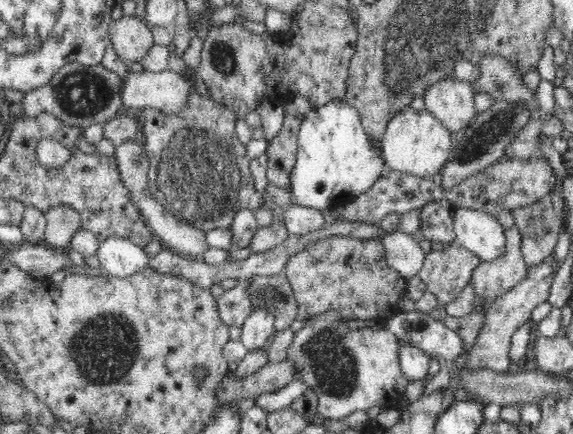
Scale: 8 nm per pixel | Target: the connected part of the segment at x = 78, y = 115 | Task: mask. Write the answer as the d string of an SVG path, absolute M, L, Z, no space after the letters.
M76 60L60 66L44 85L26 92L22 104L26 116L48 111L70 126L86 128L94 123L105 123L123 108L122 89L123 78L116 72L104 68L101 63L84 66Z

